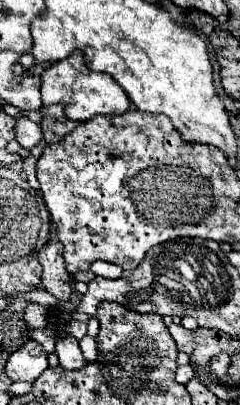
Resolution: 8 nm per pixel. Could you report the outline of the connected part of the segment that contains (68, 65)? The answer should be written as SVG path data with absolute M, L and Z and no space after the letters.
M75 50L71 56L53 62L43 74L41 74L41 100L43 104L63 104L65 116L75 122L87 122L89 118L101 114L101 116L113 116L123 114L131 102L127 94L113 82L109 74L99 74L87 68L83 62L83 54Z

